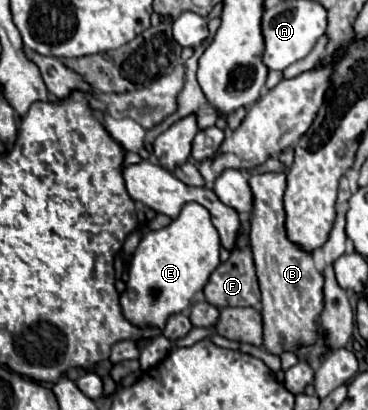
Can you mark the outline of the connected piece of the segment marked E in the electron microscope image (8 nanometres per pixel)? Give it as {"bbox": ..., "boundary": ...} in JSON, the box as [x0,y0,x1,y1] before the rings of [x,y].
{"bbox":[120,203,220,329],"boundary":[[[186,203],[168,227],[146,231],[140,239],[130,263],[126,291],[120,297],[126,319],[138,327],[154,325],[164,329],[170,315],[186,313],[190,309],[194,295],[204,289],[218,263],[220,237],[210,221],[210,213],[198,203]]]}

